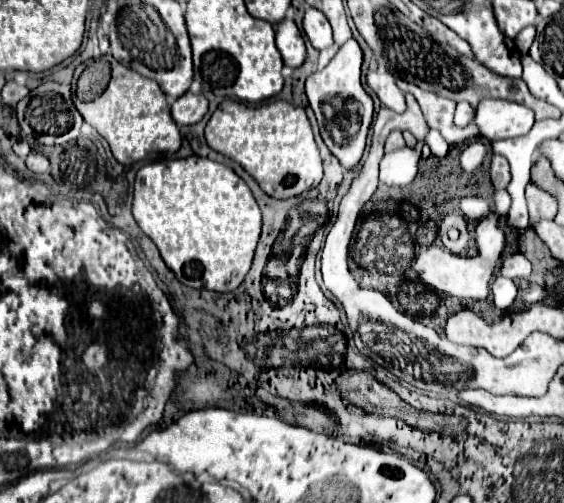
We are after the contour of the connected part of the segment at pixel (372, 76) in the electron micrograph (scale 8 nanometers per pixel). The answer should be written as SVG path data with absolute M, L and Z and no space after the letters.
M369 73L367 75L367 85L375 91L375 95L381 99L383 105L393 107L393 111L403 111L405 109L405 101L403 95L399 95L399 89L395 85L395 79L391 73Z

